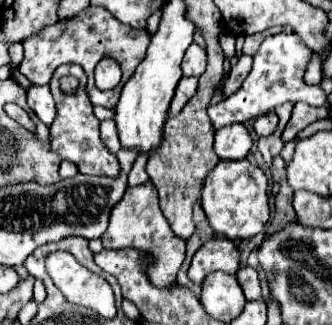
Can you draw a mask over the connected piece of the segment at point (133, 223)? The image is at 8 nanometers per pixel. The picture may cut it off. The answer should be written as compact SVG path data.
M151 183L129 187L123 195L123 199L113 207L111 217L109 217L109 227L101 235L103 247L105 249L123 249L123 247L133 247L141 251L149 251L153 255L153 261L147 267L147 275L157 287L167 287L175 281L177 271L185 259L185 241L179 239L173 231L171 225L167 223L165 215L159 209L159 199L157 199L157 189Z

